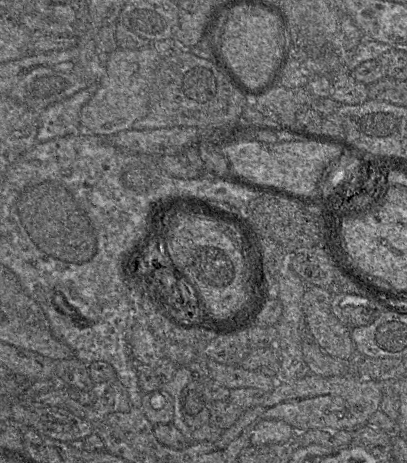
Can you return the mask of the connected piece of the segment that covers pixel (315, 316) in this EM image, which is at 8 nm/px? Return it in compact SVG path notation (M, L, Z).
M307 286L302 298L305 322L324 352L336 359L350 361L356 355L351 329L332 312L332 296L329 289Z

